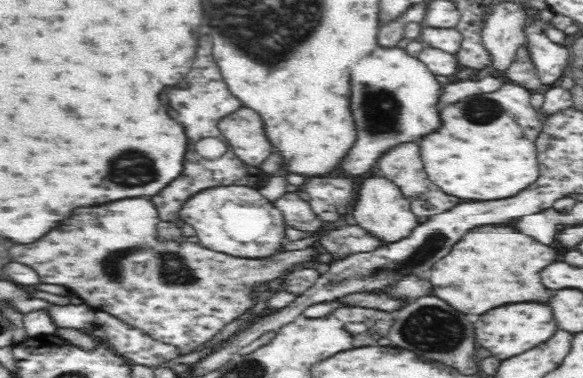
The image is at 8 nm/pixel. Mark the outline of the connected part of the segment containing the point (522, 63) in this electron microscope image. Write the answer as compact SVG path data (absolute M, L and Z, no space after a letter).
M527 43L518 47L517 55L514 56L513 63L506 71L502 72L501 76L513 84L524 87L531 93L545 89L539 79L536 66L532 62L532 56L530 56L530 49Z

